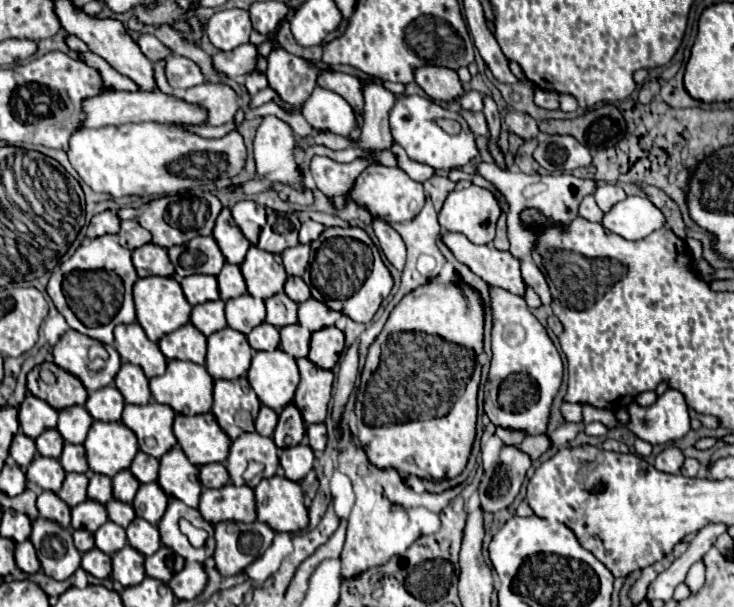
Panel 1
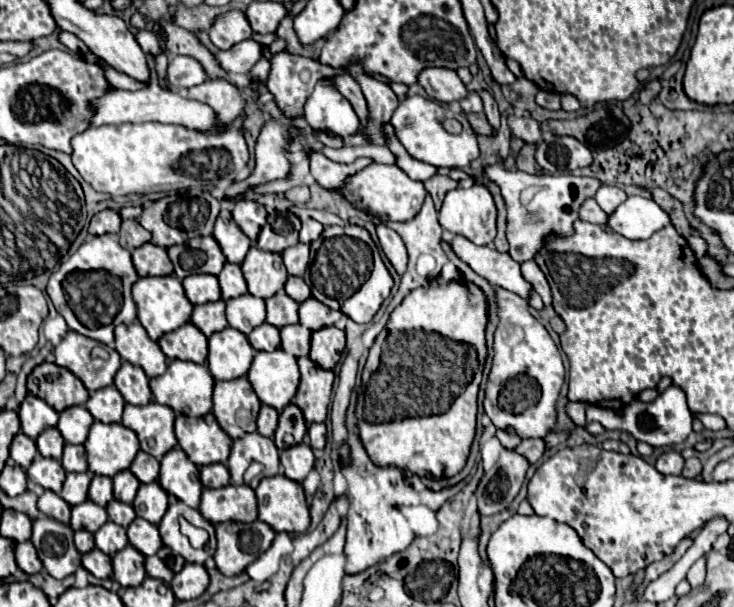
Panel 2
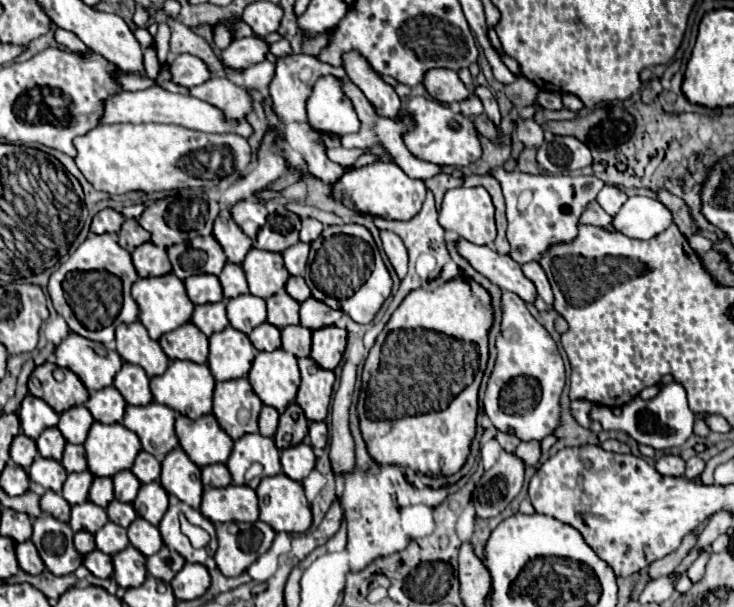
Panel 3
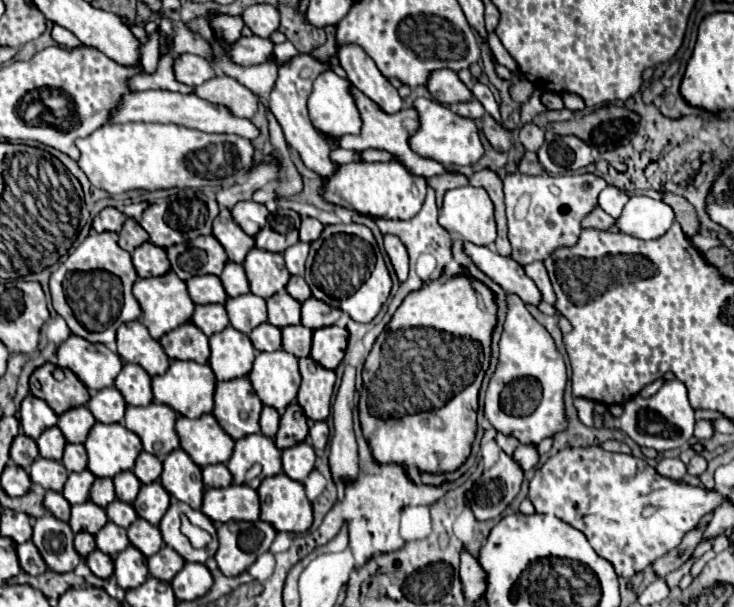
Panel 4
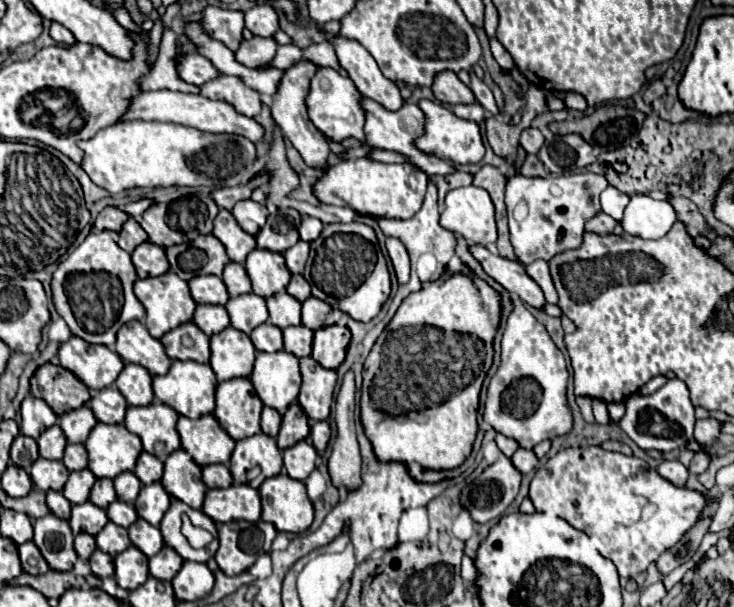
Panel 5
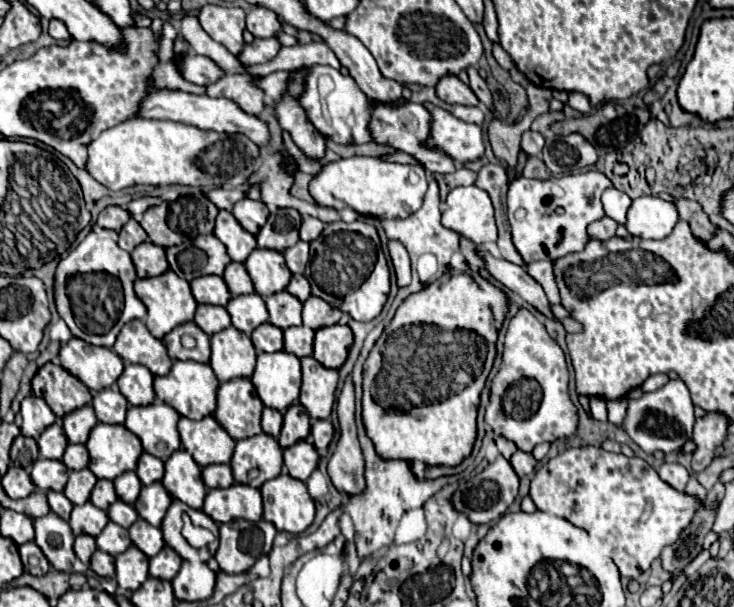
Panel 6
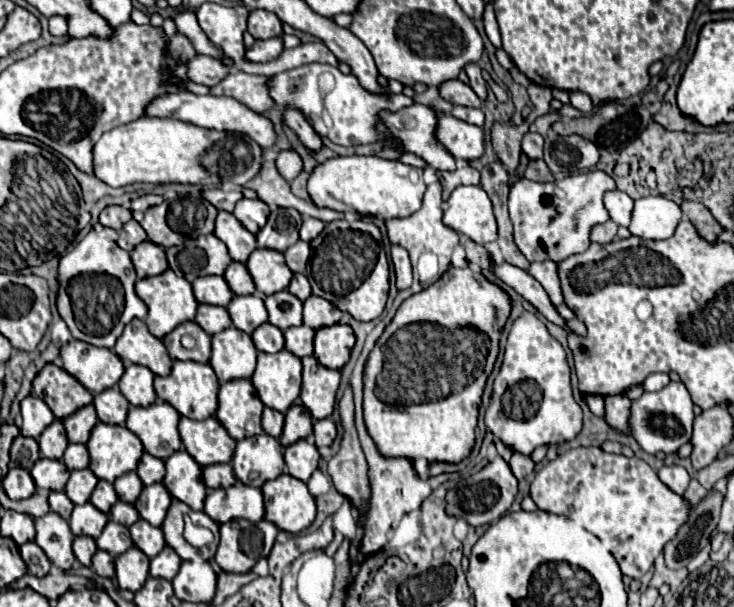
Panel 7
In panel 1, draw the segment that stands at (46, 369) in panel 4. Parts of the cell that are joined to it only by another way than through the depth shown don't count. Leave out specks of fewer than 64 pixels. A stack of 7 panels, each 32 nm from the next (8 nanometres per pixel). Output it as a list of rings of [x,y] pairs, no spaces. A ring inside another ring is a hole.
[[[44,362],[42,366],[36,366],[28,374],[28,390],[34,396],[46,400],[56,410],[64,410],[68,406],[84,404],[88,400],[88,392],[84,388],[84,384],[76,376],[72,376],[70,372],[64,372],[62,368],[58,368],[52,362]],[[42,370],[50,370],[56,376],[56,382],[54,384],[46,384],[40,378]]]

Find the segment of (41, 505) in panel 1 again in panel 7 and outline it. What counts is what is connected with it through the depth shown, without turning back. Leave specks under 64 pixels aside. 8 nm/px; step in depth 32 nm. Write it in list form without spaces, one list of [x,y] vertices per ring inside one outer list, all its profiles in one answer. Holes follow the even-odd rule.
[[[50,492],[48,502],[50,502],[50,508],[56,514],[60,514],[64,520],[70,520],[70,514],[74,510],[74,504],[72,504],[72,500],[64,492]]]

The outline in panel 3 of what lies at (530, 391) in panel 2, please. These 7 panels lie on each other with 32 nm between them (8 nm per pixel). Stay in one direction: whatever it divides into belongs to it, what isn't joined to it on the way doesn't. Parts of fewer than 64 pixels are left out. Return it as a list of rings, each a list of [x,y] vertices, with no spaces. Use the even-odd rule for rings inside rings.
[[[502,292],[502,308],[502,332],[496,340],[498,358],[488,382],[484,412],[500,432],[510,430],[522,442],[540,442],[560,426],[560,396],[566,384],[564,360],[548,330],[526,310],[522,298]]]

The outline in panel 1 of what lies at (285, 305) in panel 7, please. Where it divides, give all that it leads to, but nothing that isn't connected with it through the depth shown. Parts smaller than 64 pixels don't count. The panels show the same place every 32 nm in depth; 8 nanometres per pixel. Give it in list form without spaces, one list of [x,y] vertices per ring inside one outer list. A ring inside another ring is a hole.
[[[278,292],[276,296],[266,300],[266,322],[282,328],[288,324],[298,324],[298,316],[296,316],[298,304],[294,300],[290,300],[286,296],[286,292]]]

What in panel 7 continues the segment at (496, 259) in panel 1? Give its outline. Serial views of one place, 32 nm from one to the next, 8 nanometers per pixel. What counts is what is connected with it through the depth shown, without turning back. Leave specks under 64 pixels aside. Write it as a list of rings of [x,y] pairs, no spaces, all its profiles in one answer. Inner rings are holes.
[[[506,262],[500,264],[500,266],[494,266],[494,272],[496,272],[496,276],[498,276],[504,284],[508,284],[510,288],[514,288],[524,300],[528,300],[528,302],[530,302],[540,314],[544,314],[552,324],[564,328],[566,332],[572,332],[572,330],[568,328],[566,320],[558,314],[558,310],[554,308],[554,304],[548,300],[546,290],[542,288],[542,284],[540,284],[536,278],[532,278],[532,276],[526,274],[524,270],[520,270],[520,268],[516,268],[516,266],[510,266],[510,264],[506,264]]]

